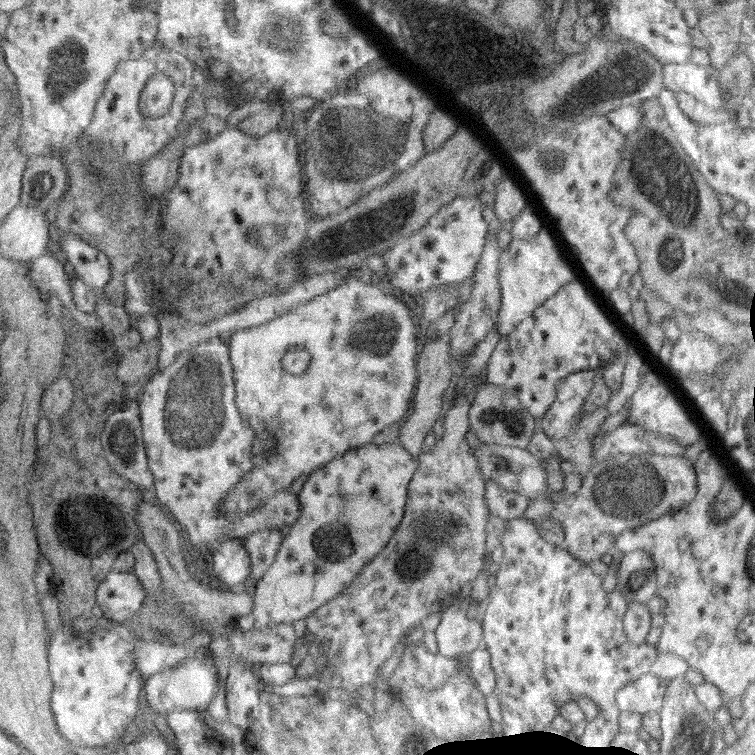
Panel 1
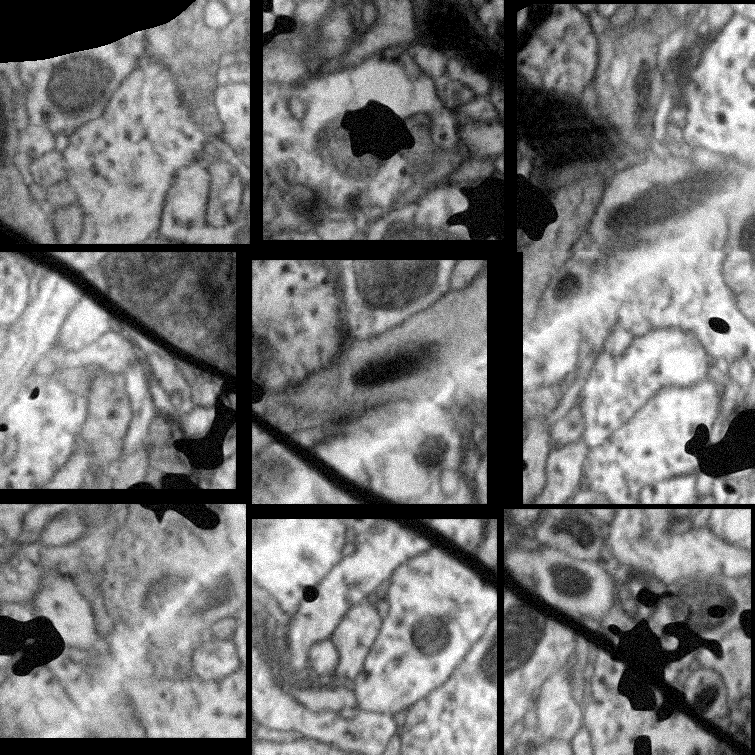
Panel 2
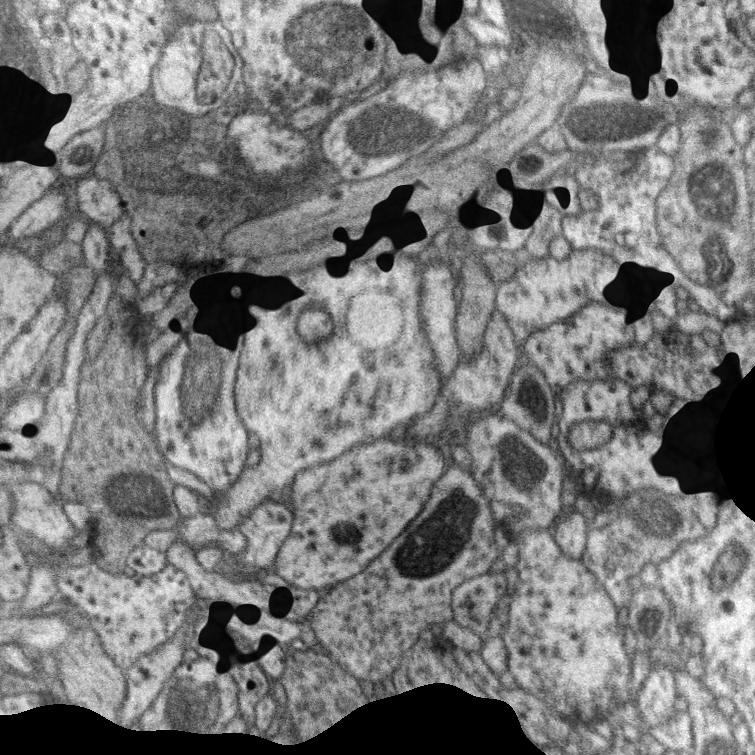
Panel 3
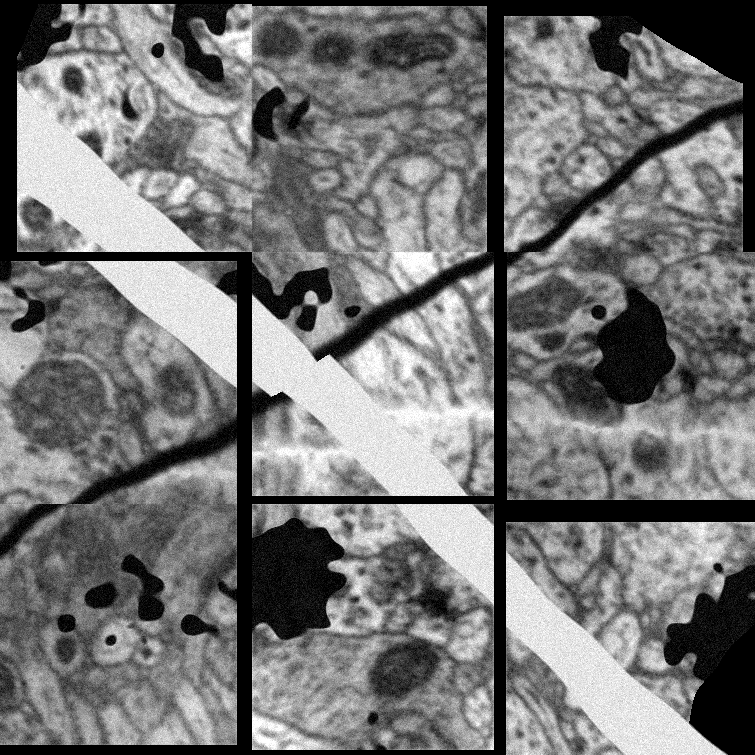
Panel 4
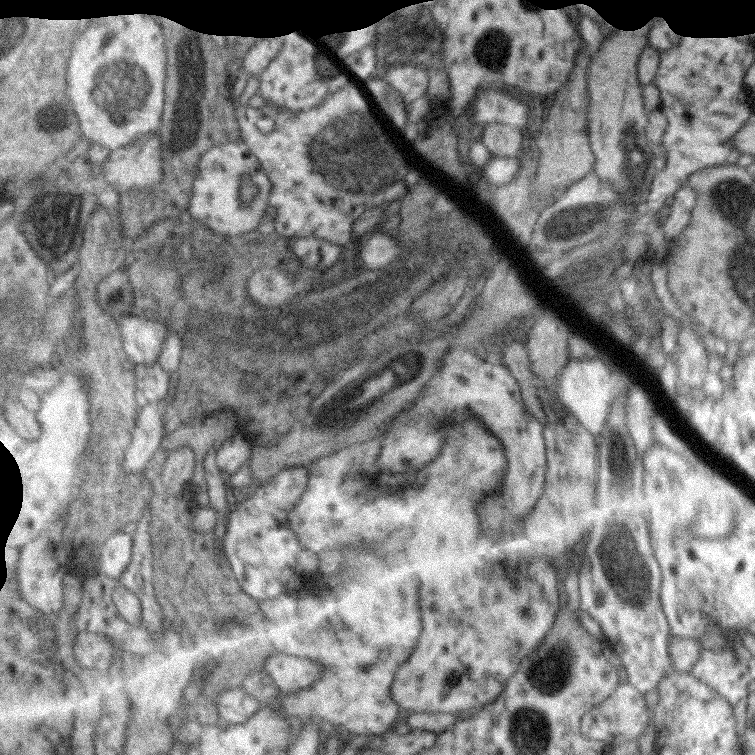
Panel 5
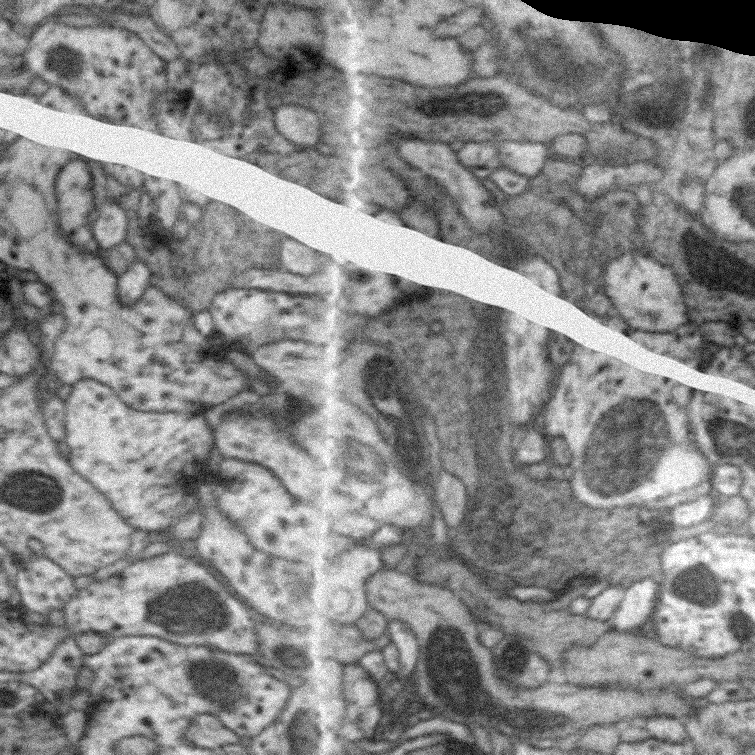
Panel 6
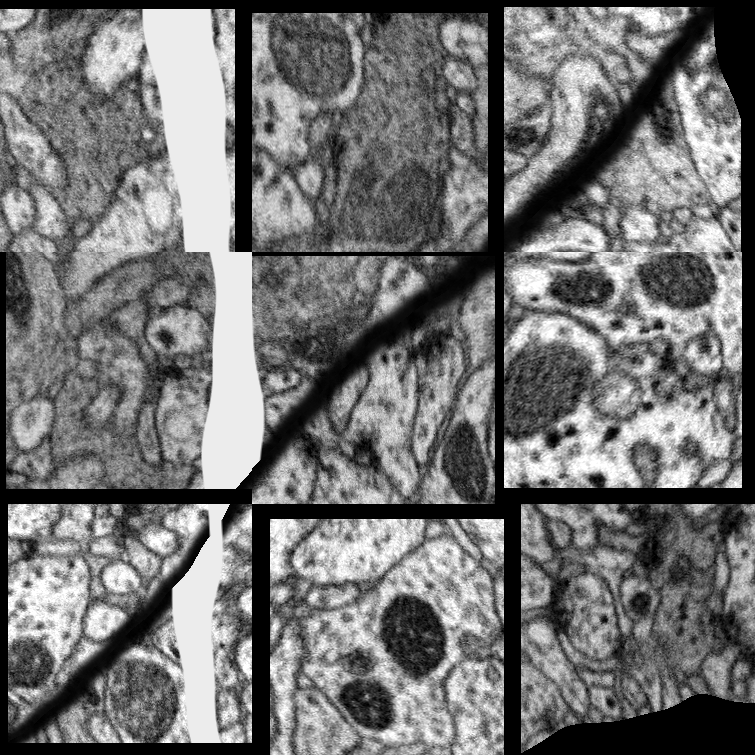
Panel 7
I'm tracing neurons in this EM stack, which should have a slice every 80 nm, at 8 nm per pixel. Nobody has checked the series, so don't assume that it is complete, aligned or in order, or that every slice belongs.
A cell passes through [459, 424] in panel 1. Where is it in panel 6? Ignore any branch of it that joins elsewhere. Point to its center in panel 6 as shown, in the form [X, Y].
[0, 458]

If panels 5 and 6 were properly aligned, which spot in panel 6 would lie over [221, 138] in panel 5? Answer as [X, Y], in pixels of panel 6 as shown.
[690, 299]

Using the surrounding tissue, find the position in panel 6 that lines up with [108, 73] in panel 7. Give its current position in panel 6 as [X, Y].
[633, 289]

